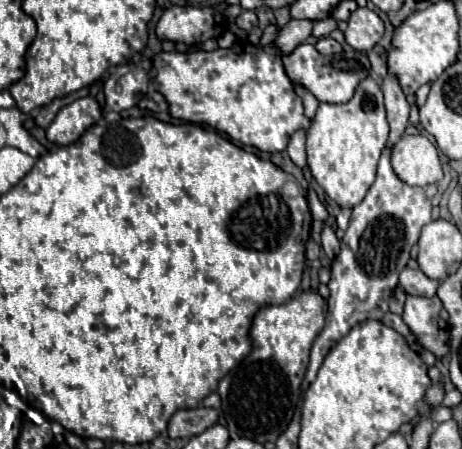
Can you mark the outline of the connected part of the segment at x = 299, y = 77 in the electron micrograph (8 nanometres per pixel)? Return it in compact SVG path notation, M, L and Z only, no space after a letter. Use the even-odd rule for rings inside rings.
M303 43L299 45L291 55L285 55L281 57L283 59L283 65L285 65L285 71L289 75L289 79L293 83L301 83L305 85L319 101L323 103L347 103L357 85L369 75L371 71L371 63L367 59L365 53L353 53L353 59L349 59L345 53L339 53L339 55L331 55L331 57L325 57L321 55L313 45L309 43Z

